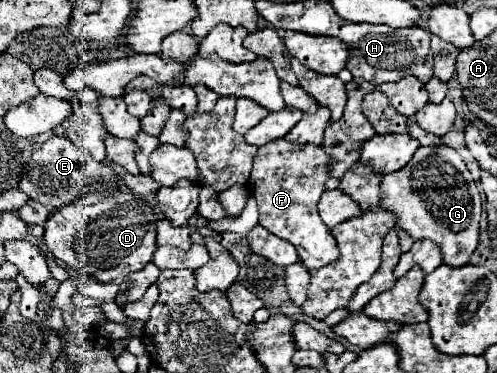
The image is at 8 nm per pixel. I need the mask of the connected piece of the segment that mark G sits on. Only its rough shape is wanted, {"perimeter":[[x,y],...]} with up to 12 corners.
{"perimeter":[[420,147],[380,205],[450,267],[478,245],[480,195],[460,153]]}

